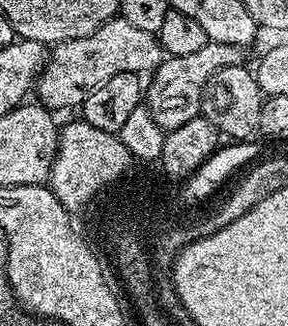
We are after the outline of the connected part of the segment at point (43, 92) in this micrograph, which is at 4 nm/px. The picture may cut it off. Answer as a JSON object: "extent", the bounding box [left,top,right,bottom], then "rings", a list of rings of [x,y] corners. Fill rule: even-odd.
{"extent":[37,16,163,112],"rings":[[[115,16],[96,28],[96,32],[76,40],[59,42],[49,51],[46,64],[38,73],[37,101],[51,112],[81,107],[82,101],[96,92],[104,80],[112,80],[112,76],[120,76],[120,72],[145,75],[154,71],[162,63],[163,57],[162,45],[155,35],[135,28],[121,16]]]}

